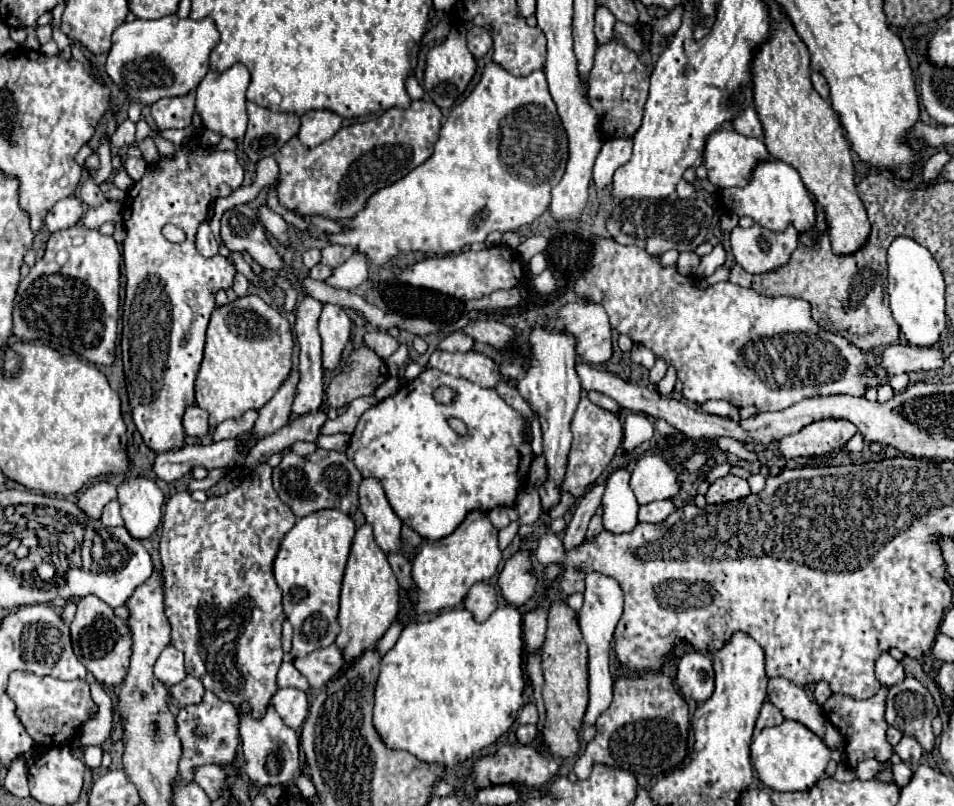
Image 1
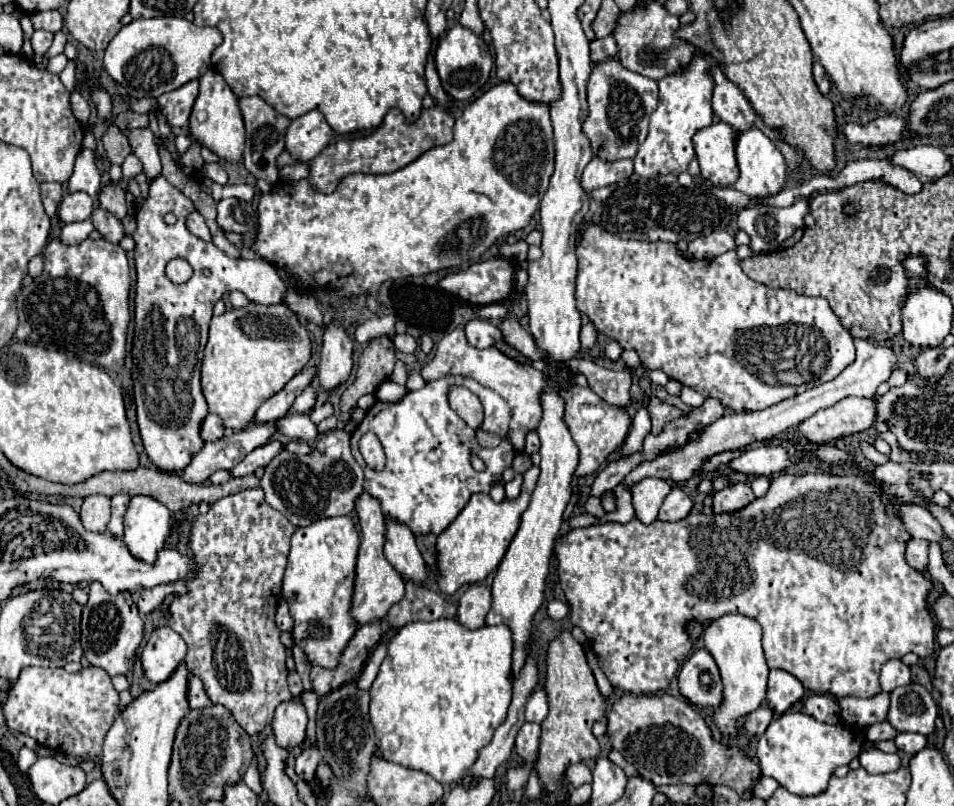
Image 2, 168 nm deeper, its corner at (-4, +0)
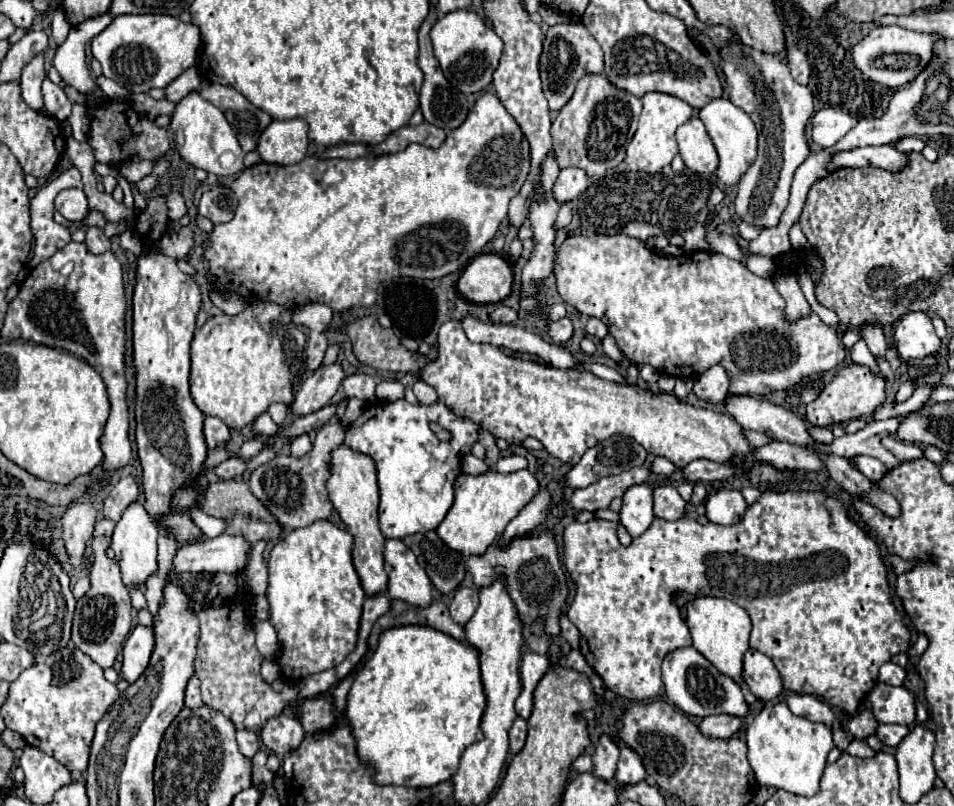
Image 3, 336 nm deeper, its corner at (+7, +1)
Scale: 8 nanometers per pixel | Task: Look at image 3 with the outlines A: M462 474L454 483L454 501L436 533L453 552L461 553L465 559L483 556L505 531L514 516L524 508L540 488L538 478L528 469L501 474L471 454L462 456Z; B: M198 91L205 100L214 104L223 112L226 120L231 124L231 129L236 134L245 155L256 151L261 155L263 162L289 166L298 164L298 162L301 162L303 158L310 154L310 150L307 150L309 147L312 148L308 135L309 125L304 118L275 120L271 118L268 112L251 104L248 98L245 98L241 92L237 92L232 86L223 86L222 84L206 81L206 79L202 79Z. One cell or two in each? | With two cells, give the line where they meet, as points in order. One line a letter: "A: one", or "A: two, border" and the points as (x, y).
A: two, border (492, 469), (479, 475), (462, 473)
B: two, border (273, 119), (260, 133), (256, 150)

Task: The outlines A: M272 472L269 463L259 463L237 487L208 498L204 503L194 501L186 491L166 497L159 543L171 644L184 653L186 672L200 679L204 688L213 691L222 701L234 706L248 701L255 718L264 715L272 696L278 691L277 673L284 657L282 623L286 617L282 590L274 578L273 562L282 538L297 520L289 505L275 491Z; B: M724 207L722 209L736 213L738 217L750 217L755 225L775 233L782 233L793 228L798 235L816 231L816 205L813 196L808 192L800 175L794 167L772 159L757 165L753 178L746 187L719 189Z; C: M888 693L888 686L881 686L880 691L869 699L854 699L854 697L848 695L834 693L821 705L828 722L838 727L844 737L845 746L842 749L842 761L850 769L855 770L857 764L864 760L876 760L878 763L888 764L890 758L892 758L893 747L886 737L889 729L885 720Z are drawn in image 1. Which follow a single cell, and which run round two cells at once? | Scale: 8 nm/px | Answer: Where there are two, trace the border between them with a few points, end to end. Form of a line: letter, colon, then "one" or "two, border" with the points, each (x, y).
A: one
B: one
C: one

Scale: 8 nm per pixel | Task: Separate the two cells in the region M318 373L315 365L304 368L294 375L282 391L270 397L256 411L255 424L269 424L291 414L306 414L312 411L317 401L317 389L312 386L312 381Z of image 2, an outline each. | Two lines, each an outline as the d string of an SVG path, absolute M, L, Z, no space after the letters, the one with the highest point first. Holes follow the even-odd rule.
M315 365L304 368L297 375L294 375L282 391L270 397L268 401L264 402L256 411L255 424L269 424L288 415L290 407L292 407L296 397L307 389L307 387L314 381L314 377L318 373L318 368Z
M310 384L307 389L304 389L296 400L294 401L292 407L290 407L291 414L306 414L312 411L315 407L317 401L317 389L315 389L312 384Z

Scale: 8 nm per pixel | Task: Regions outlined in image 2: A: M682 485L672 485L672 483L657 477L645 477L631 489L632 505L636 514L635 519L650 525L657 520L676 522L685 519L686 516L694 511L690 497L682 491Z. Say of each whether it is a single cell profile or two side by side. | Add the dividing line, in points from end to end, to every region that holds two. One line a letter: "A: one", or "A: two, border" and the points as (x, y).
A: two, border (672, 485), (659, 507), (656, 516), (658, 519)

